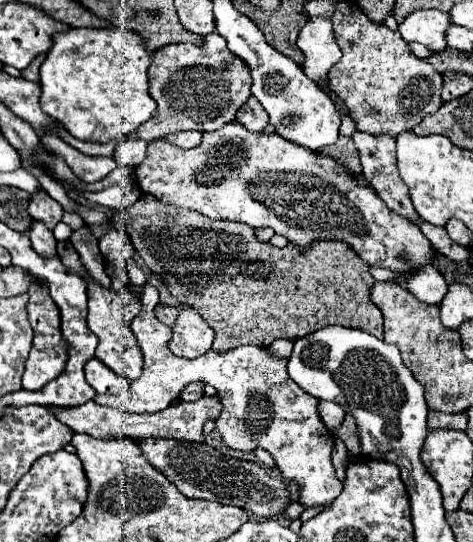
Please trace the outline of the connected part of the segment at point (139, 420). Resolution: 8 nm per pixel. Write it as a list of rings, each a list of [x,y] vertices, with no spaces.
[[[217,395],[213,397],[201,397],[193,403],[179,403],[169,405],[167,409],[159,413],[127,413],[113,407],[97,405],[95,401],[87,401],[75,409],[51,409],[47,407],[61,423],[69,425],[75,433],[85,433],[91,437],[109,437],[109,435],[121,435],[131,439],[145,439],[145,437],[171,437],[181,441],[203,441],[203,425],[209,419],[217,419],[223,411],[223,403]]]

